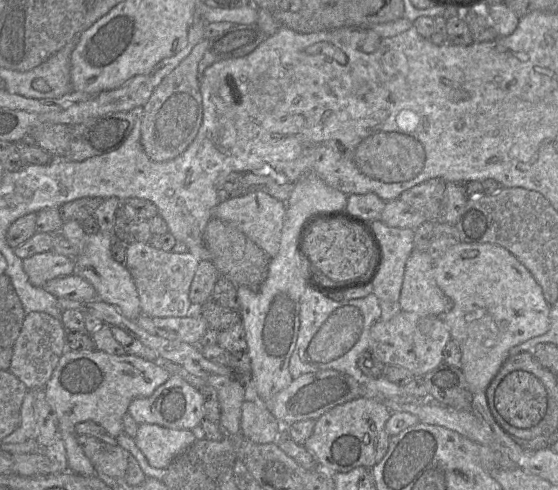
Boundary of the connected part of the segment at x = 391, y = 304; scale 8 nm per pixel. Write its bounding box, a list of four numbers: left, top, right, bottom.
[372,220,414,321]

